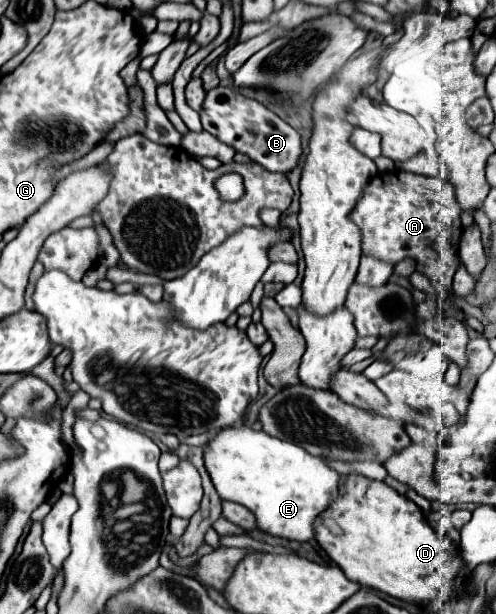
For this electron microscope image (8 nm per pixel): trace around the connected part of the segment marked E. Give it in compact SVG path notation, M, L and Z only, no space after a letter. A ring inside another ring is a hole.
M247 424L219 430L203 446L203 460L221 500L239 502L241 506L249 508L257 518L257 526L263 532L269 532L279 538L297 540L297 542L311 540L313 518L319 516L339 496L339 474L325 464L325 458L311 456L309 452L303 452L303 448L299 448L297 444L283 442L279 438L269 436L267 432L257 432Z

